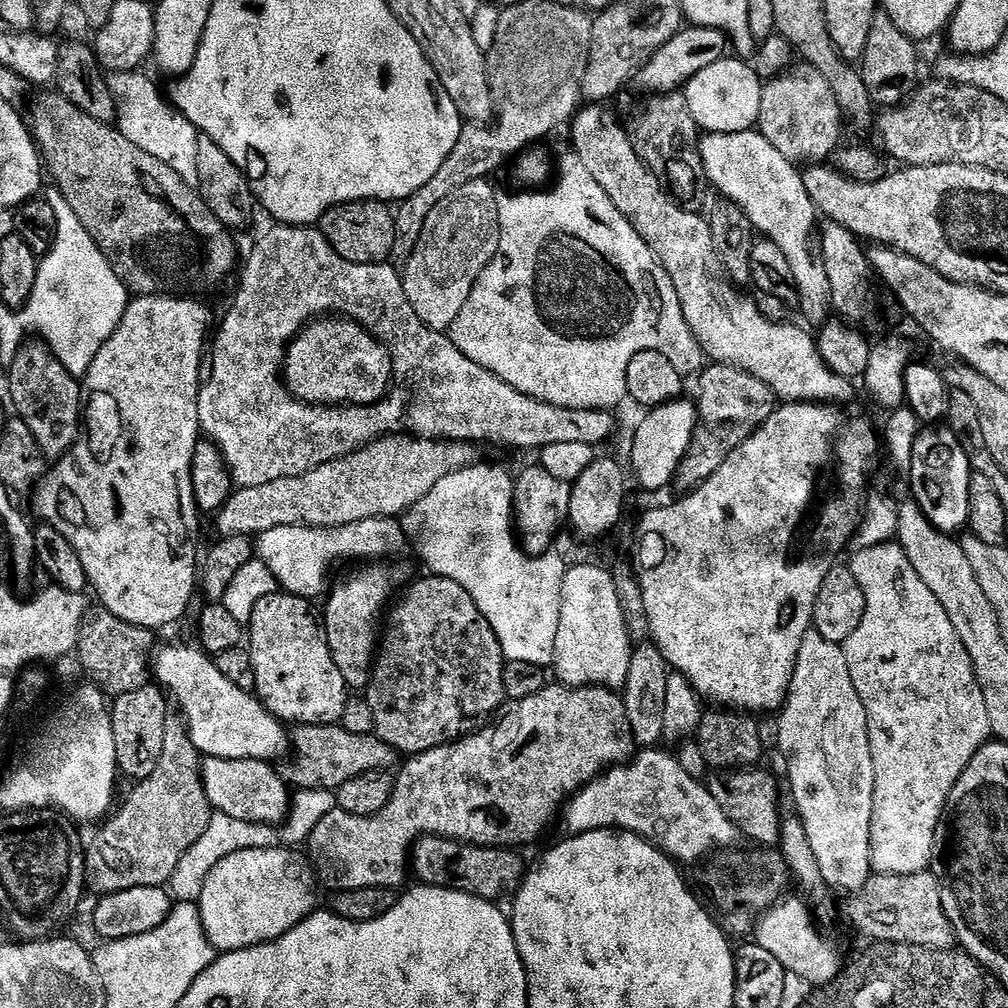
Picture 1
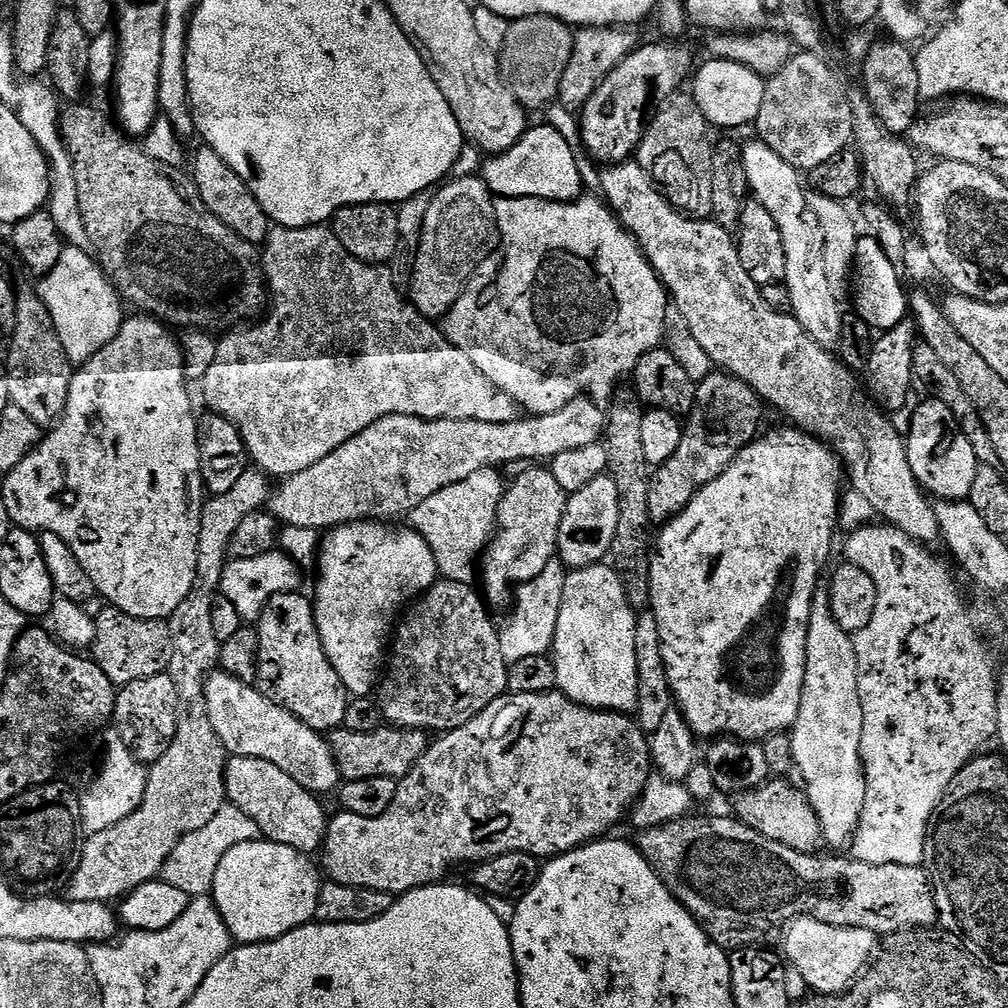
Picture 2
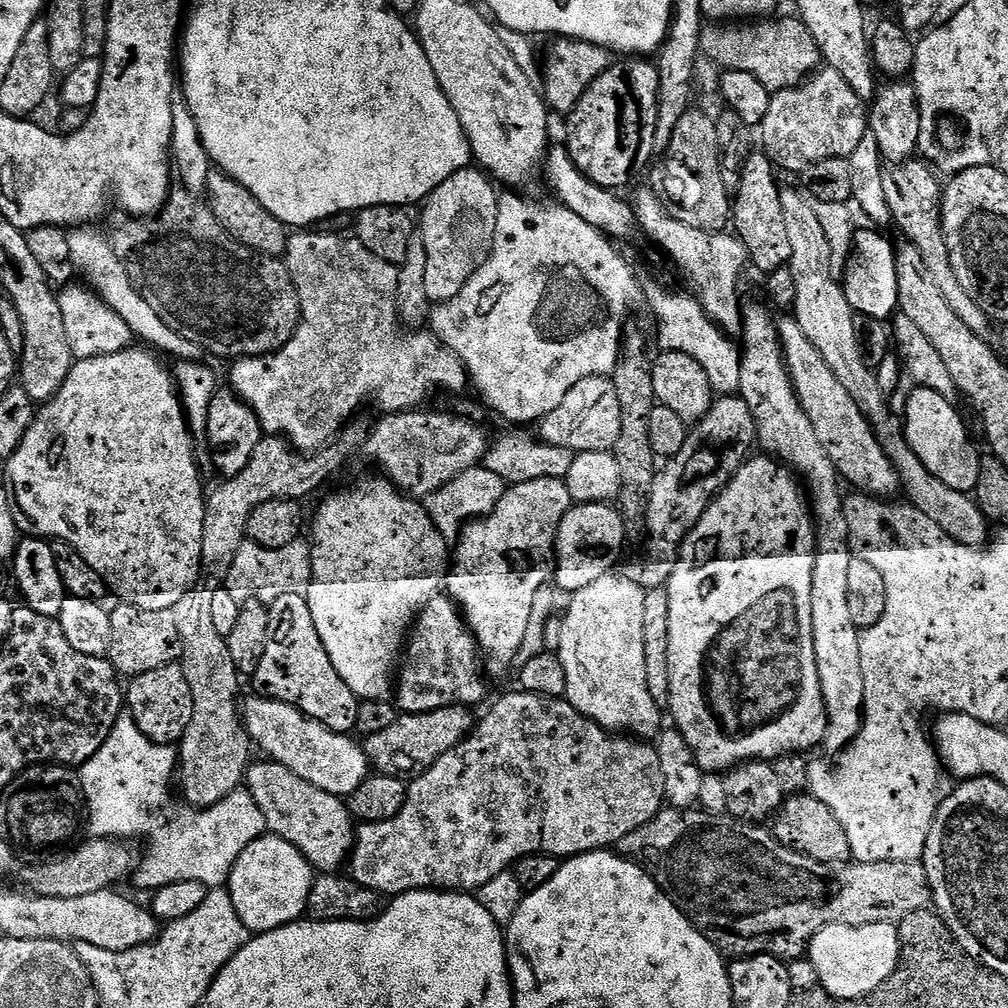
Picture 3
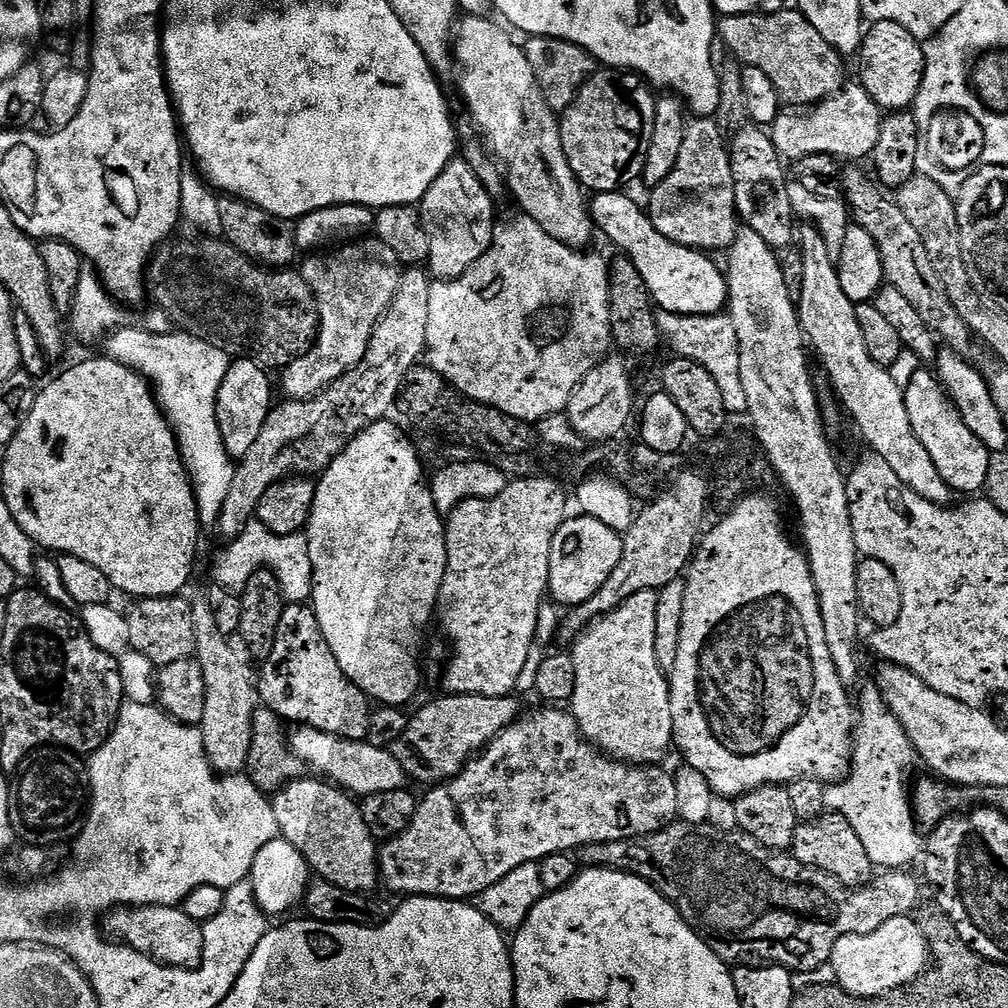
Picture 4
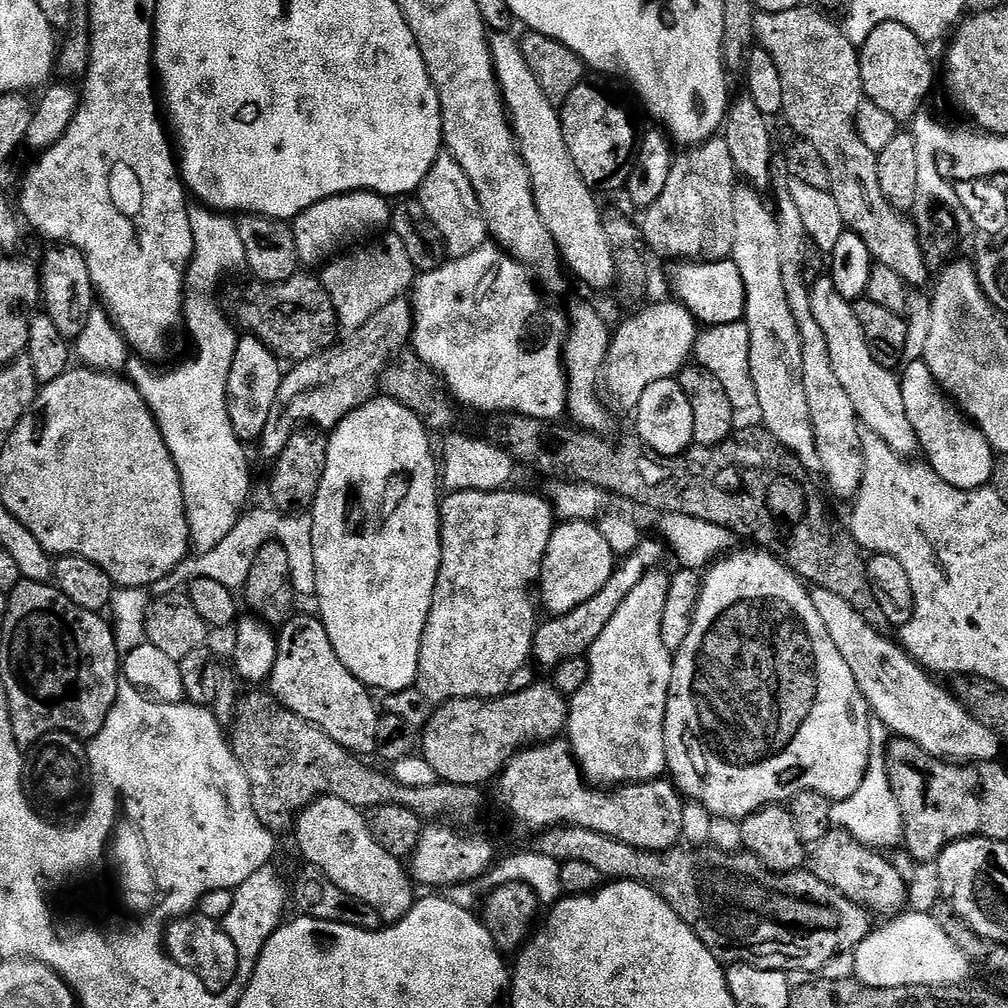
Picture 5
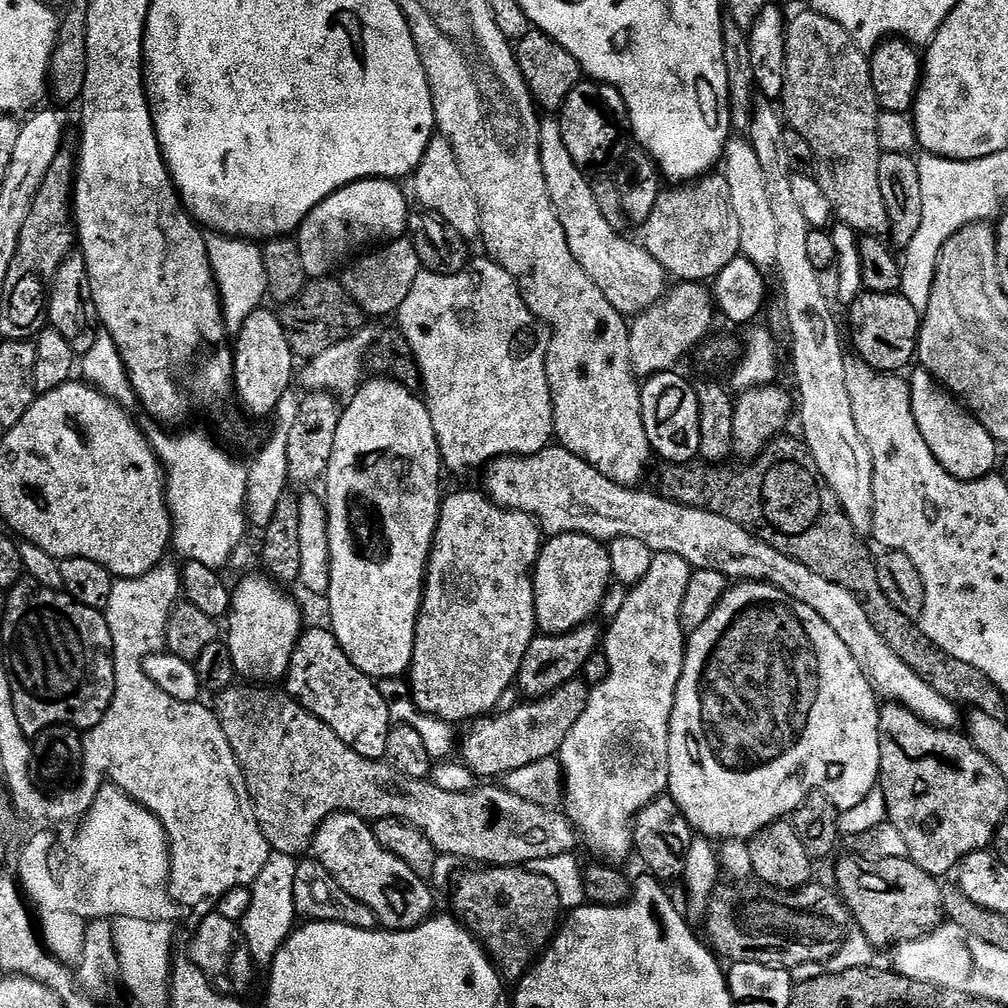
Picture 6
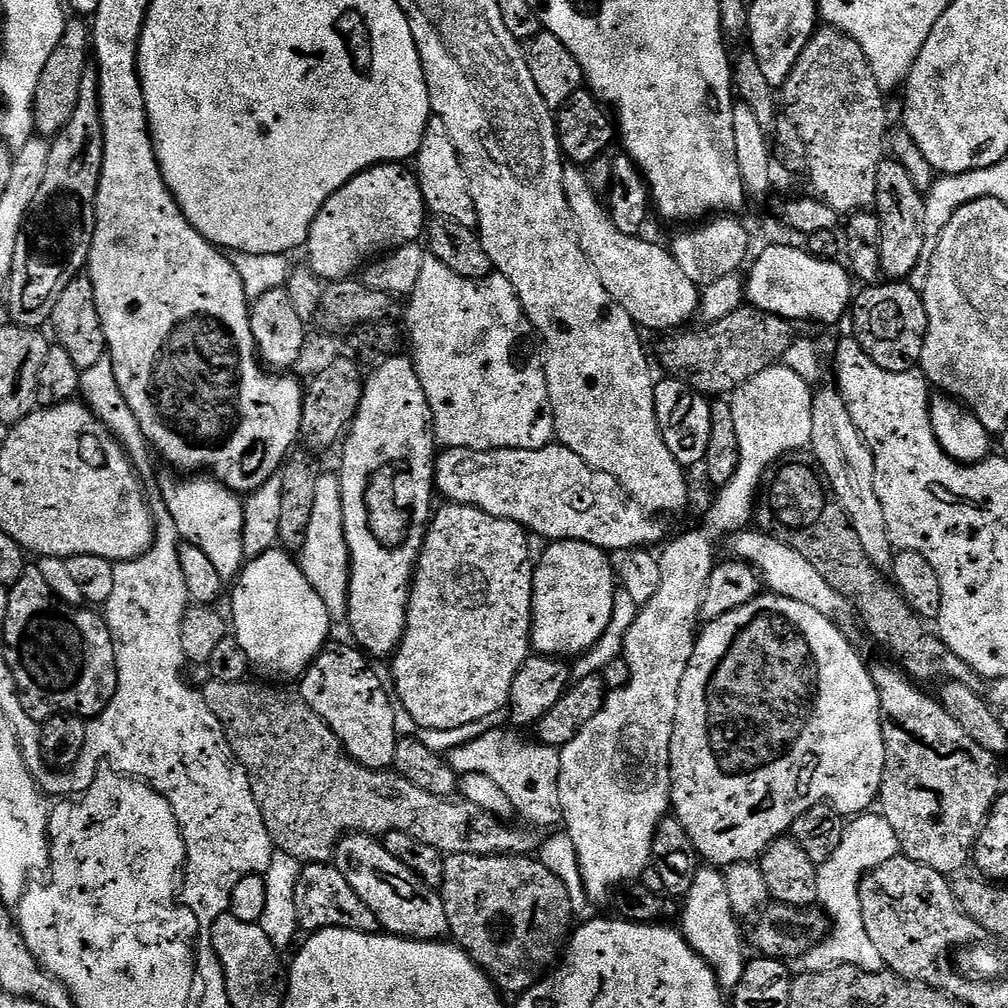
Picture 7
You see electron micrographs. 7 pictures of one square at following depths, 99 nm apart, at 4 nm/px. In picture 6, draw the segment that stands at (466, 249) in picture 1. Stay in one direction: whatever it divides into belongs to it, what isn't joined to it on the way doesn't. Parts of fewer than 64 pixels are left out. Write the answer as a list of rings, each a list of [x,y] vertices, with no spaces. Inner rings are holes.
[[[433,135],[426,146],[426,154],[422,154],[422,162],[416,167],[410,183],[416,191],[416,200],[425,213],[439,218],[452,228],[463,240],[475,241],[480,236],[480,211],[478,202],[470,190],[470,182],[462,178],[462,166],[458,166],[458,158],[454,158],[454,150],[450,142],[442,135]]]

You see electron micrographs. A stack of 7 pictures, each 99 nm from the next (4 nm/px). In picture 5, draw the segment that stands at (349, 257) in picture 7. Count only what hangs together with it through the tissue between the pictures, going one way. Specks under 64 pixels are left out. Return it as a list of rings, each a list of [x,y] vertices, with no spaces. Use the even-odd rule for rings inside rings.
[[[343,192],[341,196],[331,196],[310,206],[301,216],[291,221],[301,265],[323,265],[337,254],[369,238],[379,237],[391,225],[392,210],[393,205],[376,192]]]

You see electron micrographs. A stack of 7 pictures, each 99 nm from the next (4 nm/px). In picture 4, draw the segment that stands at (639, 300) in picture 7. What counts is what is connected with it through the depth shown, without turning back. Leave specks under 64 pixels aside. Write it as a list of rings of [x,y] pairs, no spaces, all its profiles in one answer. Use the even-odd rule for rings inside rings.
[[[464,16],[454,29],[454,64],[457,69],[460,67],[460,96],[477,130],[484,135],[487,151],[498,161],[506,177],[507,191],[512,191],[520,207],[517,209],[523,215],[534,218],[534,222],[538,222],[550,238],[571,248],[587,249],[594,240],[589,201],[584,200],[585,189],[577,182],[574,170],[570,170],[570,162],[566,162],[557,113],[546,106],[546,98],[542,98],[542,90],[534,78],[534,70],[530,70],[523,47],[512,41],[513,33],[503,23],[495,24],[494,21],[487,16]]]

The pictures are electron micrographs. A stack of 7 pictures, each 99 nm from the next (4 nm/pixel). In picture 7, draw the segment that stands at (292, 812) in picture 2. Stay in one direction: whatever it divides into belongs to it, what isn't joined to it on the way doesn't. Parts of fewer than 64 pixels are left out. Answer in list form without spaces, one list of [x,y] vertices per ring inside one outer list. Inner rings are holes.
[[[348,834],[336,845],[334,866],[354,886],[354,894],[374,910],[381,929],[406,940],[439,940],[449,935],[448,919],[443,895],[424,884],[385,850],[379,839],[363,834]]]

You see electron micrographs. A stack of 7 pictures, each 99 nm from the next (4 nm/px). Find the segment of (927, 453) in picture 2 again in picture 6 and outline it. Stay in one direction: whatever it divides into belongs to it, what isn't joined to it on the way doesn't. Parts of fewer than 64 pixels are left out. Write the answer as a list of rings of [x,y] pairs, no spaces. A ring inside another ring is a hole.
[[[917,367],[915,371],[908,380],[910,402],[914,410],[914,422],[918,422],[918,430],[922,430],[926,446],[930,446],[930,454],[934,454],[941,466],[959,480],[981,480],[983,476],[993,475],[998,441],[928,371],[922,367]]]

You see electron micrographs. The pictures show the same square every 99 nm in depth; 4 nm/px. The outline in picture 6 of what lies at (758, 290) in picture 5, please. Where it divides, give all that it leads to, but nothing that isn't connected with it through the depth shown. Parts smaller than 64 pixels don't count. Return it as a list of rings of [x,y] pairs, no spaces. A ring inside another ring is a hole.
[[[729,139],[722,157],[722,175],[730,186],[730,202],[734,206],[734,216],[738,218],[738,226],[742,230],[742,255],[761,270],[775,269],[778,258],[778,229],[766,190],[766,174],[762,174],[762,165],[758,162],[758,154],[755,153],[750,139]]]

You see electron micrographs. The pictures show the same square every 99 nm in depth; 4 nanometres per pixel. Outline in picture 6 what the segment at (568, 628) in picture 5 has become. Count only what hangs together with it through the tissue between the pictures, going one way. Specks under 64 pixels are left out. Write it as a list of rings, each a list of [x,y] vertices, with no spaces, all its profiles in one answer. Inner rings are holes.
[[[596,622],[578,626],[569,632],[545,636],[538,634],[526,646],[526,654],[522,657],[522,666],[516,675],[515,687],[519,688],[521,697],[529,700],[541,700],[554,690],[566,686],[566,682],[577,679],[581,675],[586,662],[598,652],[602,644],[602,628]]]

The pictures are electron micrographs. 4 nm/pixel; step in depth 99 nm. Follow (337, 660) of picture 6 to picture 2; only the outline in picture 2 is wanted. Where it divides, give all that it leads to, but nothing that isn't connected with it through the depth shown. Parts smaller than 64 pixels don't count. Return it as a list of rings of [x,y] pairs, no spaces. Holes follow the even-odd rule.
[[[287,592],[270,598],[258,621],[260,659],[258,687],[262,695],[290,710],[306,726],[321,734],[343,725],[350,693],[330,666],[316,625],[316,610],[311,599],[300,592]]]

